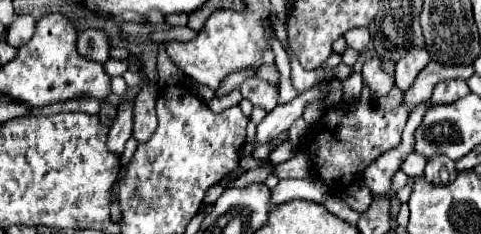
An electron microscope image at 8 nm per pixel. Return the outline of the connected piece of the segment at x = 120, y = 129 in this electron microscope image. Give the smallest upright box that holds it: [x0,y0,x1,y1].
[107,100,133,156]

